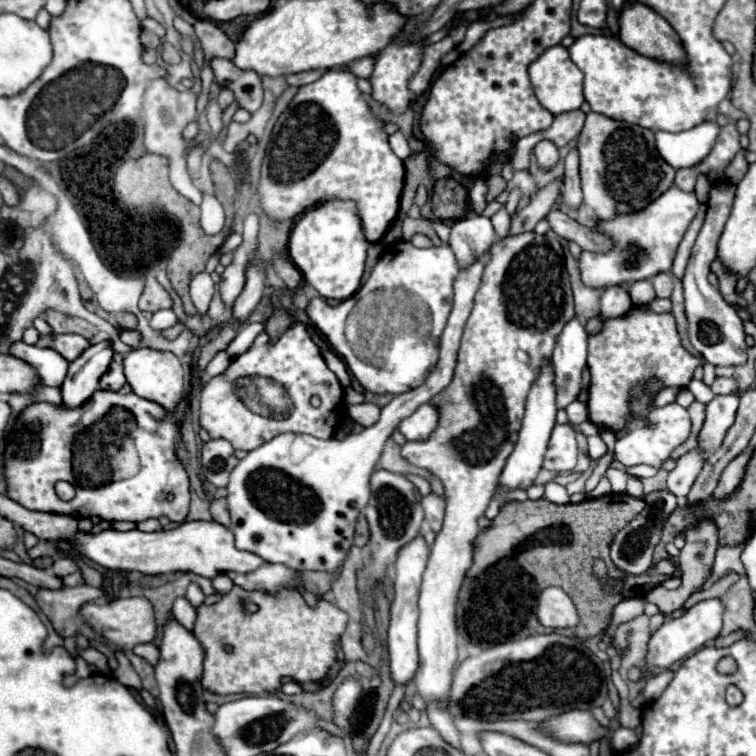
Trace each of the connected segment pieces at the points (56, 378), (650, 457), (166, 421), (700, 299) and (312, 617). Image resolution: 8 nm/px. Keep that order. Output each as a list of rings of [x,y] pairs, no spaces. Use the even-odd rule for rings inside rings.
[[[14,343],[10,347],[10,353],[26,363],[30,363],[38,375],[38,379],[42,379],[44,385],[50,387],[60,387],[66,371],[68,371],[68,361],[54,349],[50,347],[38,347],[38,345],[28,345],[28,343]]]
[[[670,403],[666,407],[652,405],[648,411],[648,417],[630,419],[626,429],[628,429],[628,433],[616,441],[614,450],[616,459],[624,467],[632,467],[632,465],[640,465],[640,463],[652,465],[652,467],[662,467],[662,463],[668,461],[670,453],[688,439],[690,417],[688,417],[688,411],[684,407],[680,407],[678,403]],[[650,425],[654,425],[654,427],[650,427]]]
[[[188,387],[184,399],[172,415],[154,401],[142,399],[134,393],[120,395],[116,391],[94,391],[86,403],[74,409],[44,401],[24,407],[16,417],[8,451],[4,451],[6,495],[26,509],[62,513],[76,519],[100,517],[106,521],[138,523],[150,517],[158,519],[166,515],[170,521],[182,523],[188,515],[190,479],[182,461],[176,457],[176,443],[182,437],[180,419],[192,399],[192,389],[194,387]],[[132,417],[136,427],[132,427]],[[122,433],[134,443],[138,457],[142,459],[142,471],[130,479],[112,479],[108,483],[94,485],[94,471],[104,467],[106,473],[110,467],[104,463],[104,443]],[[36,441],[38,453],[28,453],[36,451]],[[56,481],[72,483],[76,489],[74,499],[58,499],[54,493]]]
[[[718,183],[710,191],[708,199],[708,213],[704,219],[704,225],[698,233],[698,239],[692,247],[692,255],[684,273],[684,297],[686,297],[686,317],[688,317],[688,335],[694,345],[694,349],[704,355],[704,359],[712,365],[720,367],[734,367],[734,365],[744,365],[748,361],[746,355],[746,333],[744,333],[744,323],[730,307],[718,287],[712,287],[708,283],[708,273],[710,273],[710,263],[716,259],[716,247],[718,247],[718,235],[722,235],[722,227],[726,225],[726,219],[730,215],[734,203],[734,185],[732,183]]]
[[[234,585],[218,603],[200,605],[198,619],[194,623],[194,635],[200,639],[206,659],[204,659],[204,675],[202,687],[210,693],[230,695],[230,693],[248,693],[248,695],[264,695],[278,693],[282,687],[282,677],[290,677],[296,683],[322,681],[330,667],[336,663],[334,641],[344,633],[348,615],[340,611],[336,605],[320,599],[314,607],[310,607],[298,591],[280,589],[276,595],[266,591],[244,591]],[[242,599],[252,599],[258,605],[254,615],[246,615],[242,611]]]

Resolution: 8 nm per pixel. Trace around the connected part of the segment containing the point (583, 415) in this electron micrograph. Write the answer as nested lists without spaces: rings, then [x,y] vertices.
[[[572,401],[568,407],[566,407],[566,413],[568,413],[568,419],[572,425],[578,425],[578,423],[584,423],[588,419],[588,411],[586,411],[586,405],[580,403],[580,401]]]

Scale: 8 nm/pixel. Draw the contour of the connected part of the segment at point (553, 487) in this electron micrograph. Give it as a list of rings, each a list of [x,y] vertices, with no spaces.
[[[554,481],[544,485],[544,497],[548,501],[552,501],[552,503],[562,503],[562,505],[570,503],[570,495],[566,493],[566,487],[562,487],[562,485],[554,483]]]

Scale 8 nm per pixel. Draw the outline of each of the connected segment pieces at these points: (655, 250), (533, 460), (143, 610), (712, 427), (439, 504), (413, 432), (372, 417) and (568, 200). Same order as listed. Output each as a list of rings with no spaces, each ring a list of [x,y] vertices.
[[[672,185],[646,209],[630,215],[618,215],[618,219],[600,221],[596,231],[608,233],[614,239],[614,249],[608,253],[582,251],[582,257],[580,257],[582,281],[590,287],[608,287],[608,285],[650,279],[656,273],[670,271],[678,243],[682,241],[686,229],[696,217],[698,207],[700,203],[694,191],[682,191],[676,185]]]
[[[546,363],[540,367],[540,373],[530,387],[520,437],[500,475],[500,489],[518,489],[518,487],[528,489],[532,485],[532,481],[536,479],[542,467],[542,455],[546,453],[546,443],[550,439],[550,431],[556,421],[556,411],[558,407],[556,407],[556,389],[554,389],[554,369],[552,369],[552,363]]]
[[[118,597],[104,605],[86,603],[86,605],[82,605],[80,615],[98,635],[102,635],[106,641],[118,645],[124,653],[130,653],[134,645],[150,643],[156,637],[154,609],[152,609],[152,603],[144,597]]]
[[[716,395],[706,405],[706,421],[700,431],[700,447],[706,453],[716,451],[730,425],[734,423],[738,409],[738,395]]]
[[[432,493],[422,499],[422,507],[424,507],[428,525],[432,527],[434,533],[438,533],[442,529],[442,521],[444,521],[444,507],[446,507],[444,499],[440,499],[436,493]]]
[[[426,403],[418,407],[410,417],[406,417],[400,425],[398,431],[408,439],[408,441],[424,441],[430,437],[430,433],[438,427],[438,411],[434,405]]]
[[[360,403],[348,405],[348,417],[360,423],[362,427],[370,427],[380,419],[380,407],[376,403]]]
[[[570,151],[566,157],[564,167],[564,187],[562,197],[568,209],[578,209],[582,203],[582,189],[580,189],[580,177],[578,177],[578,151]]]

